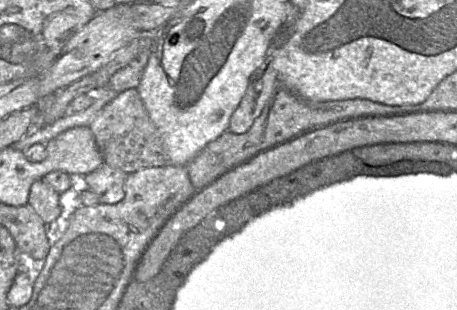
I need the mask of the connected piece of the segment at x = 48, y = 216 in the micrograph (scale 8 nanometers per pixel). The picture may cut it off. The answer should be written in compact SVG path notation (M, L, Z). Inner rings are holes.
M43 178L36 180L30 190L28 206L48 225L60 218L62 207L59 193Z

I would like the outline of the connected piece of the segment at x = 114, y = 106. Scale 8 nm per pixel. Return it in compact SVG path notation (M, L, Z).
M128 89L107 104L89 124L103 162L127 174L168 163L161 135L151 120L137 89Z

